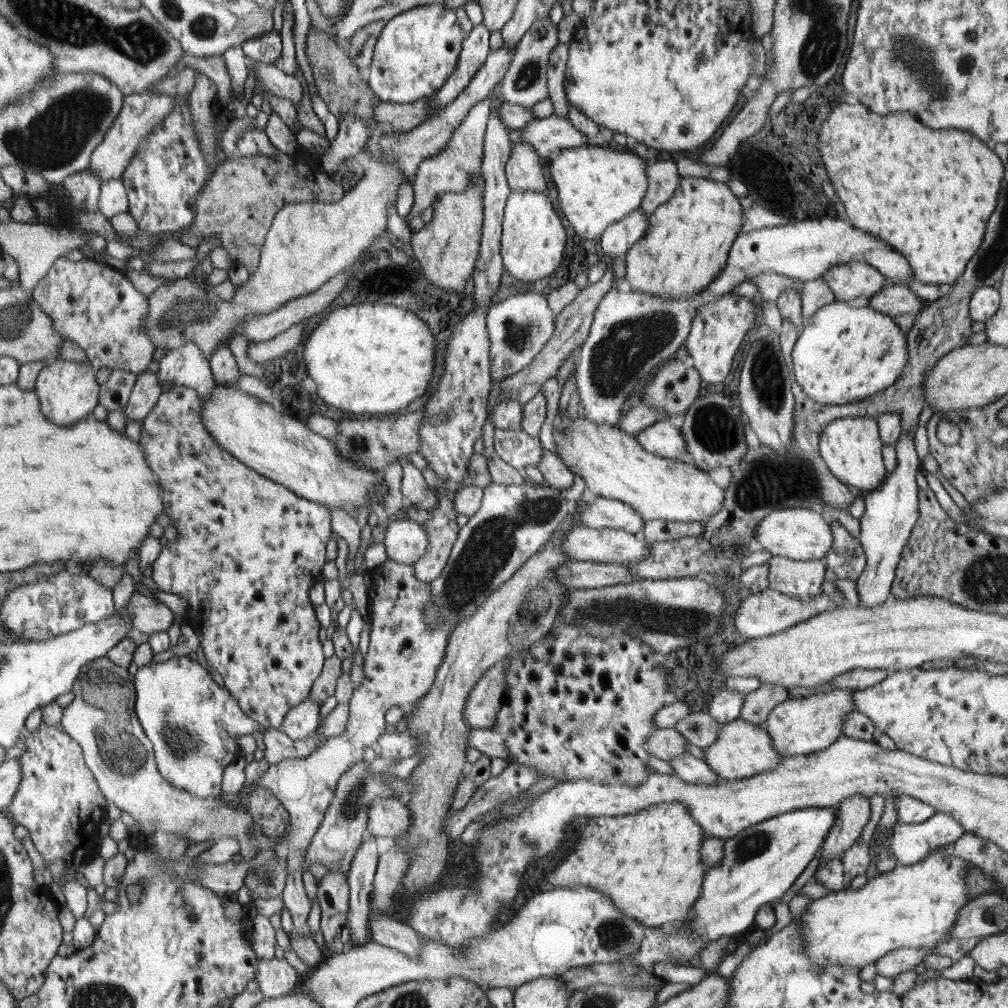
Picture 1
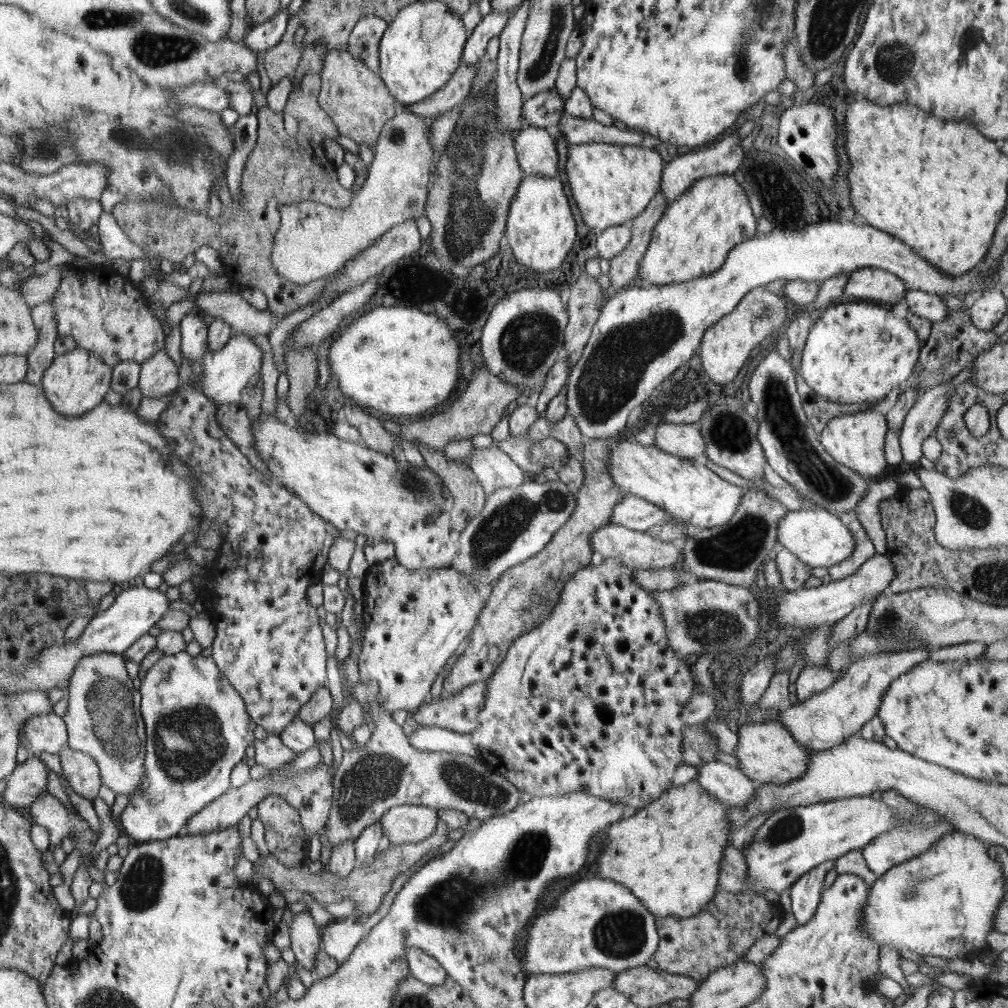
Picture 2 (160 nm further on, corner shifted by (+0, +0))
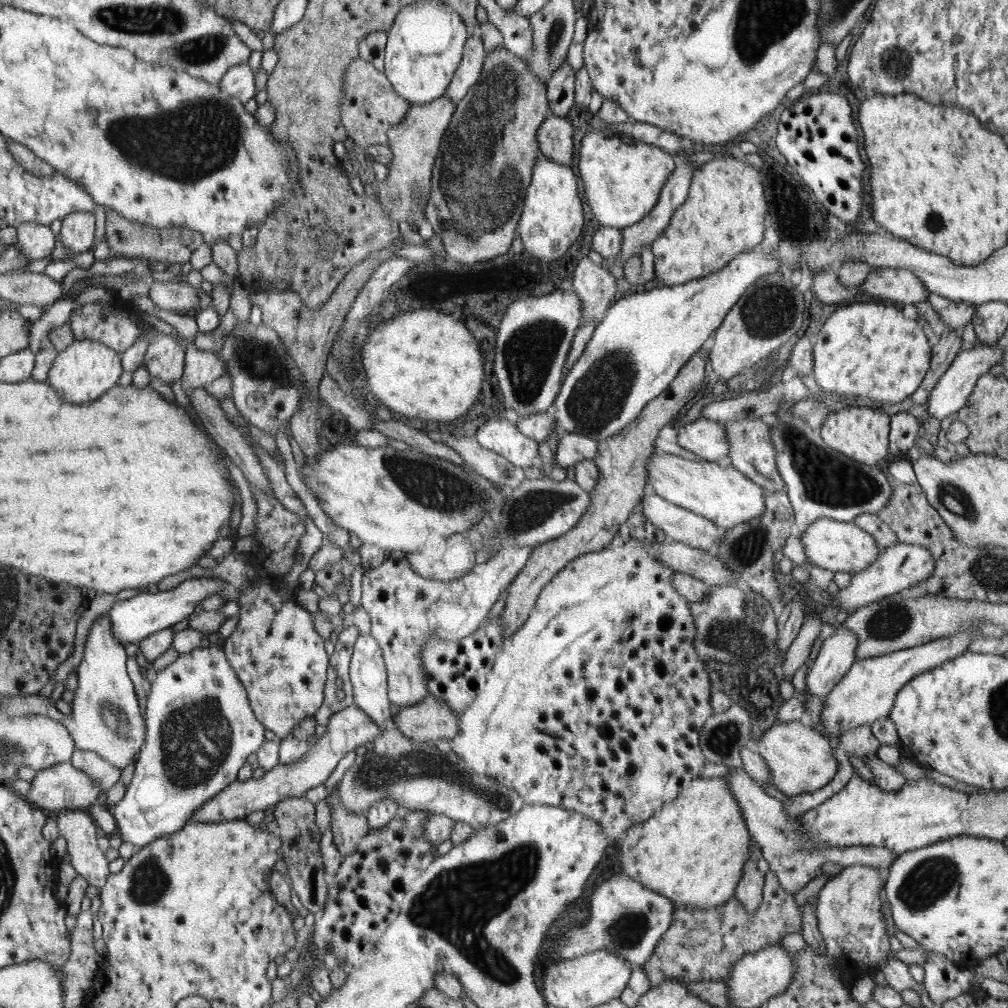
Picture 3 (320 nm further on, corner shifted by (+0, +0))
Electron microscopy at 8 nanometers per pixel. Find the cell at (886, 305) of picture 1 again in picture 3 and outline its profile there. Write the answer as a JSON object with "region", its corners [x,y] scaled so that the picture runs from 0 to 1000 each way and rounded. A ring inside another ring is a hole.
{"region":[[[923,291],[920,298],[939,321],[941,326],[951,327],[965,316],[967,303],[956,299],[945,299],[932,292]]]}

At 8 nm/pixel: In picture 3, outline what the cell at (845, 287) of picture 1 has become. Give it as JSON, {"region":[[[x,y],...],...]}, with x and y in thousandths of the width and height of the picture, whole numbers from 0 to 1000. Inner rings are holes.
{"region":[[[867,266],[857,277],[853,288],[862,294],[871,294],[896,302],[909,302],[920,298],[922,291],[903,268]]]}

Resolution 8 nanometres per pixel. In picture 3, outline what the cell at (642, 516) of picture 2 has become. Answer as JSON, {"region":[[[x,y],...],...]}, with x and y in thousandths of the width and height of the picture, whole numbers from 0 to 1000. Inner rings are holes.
{"region":[[[651,489],[639,491],[636,498],[639,500],[638,508],[642,518],[659,526],[662,536],[703,548],[717,538],[719,527],[710,519],[668,501]]]}

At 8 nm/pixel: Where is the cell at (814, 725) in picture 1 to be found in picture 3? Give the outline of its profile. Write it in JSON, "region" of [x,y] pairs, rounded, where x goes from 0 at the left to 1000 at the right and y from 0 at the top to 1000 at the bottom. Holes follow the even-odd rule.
{"region":[[[952,627],[948,631],[921,637],[915,641],[902,642],[887,648],[864,652],[848,656],[841,668],[834,673],[825,686],[817,690],[815,704],[815,718],[819,720],[817,730],[831,730],[831,726],[839,726],[844,722],[864,719],[871,713],[882,710],[887,701],[887,693],[891,687],[901,680],[909,670],[916,669],[928,662],[937,660],[937,657],[944,655],[955,648],[964,640],[966,633],[958,627]]]}

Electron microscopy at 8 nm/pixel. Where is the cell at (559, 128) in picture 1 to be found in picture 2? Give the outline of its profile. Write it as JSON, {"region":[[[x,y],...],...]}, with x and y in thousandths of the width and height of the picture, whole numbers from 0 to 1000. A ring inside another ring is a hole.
{"region":[[[559,113],[555,125],[551,130],[560,133],[564,144],[583,143],[587,141],[602,142],[605,144],[624,144],[627,146],[637,144],[639,132],[631,128],[615,129],[609,123],[601,125],[593,122],[589,117],[578,118]]]}

